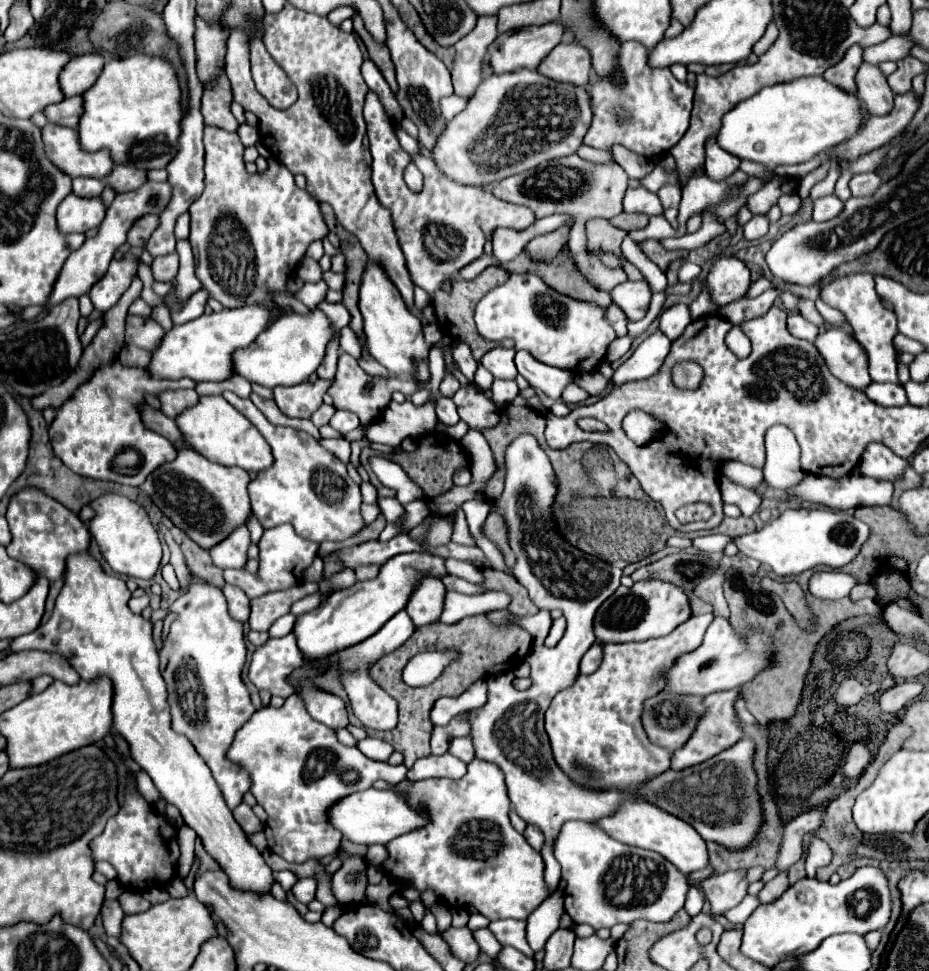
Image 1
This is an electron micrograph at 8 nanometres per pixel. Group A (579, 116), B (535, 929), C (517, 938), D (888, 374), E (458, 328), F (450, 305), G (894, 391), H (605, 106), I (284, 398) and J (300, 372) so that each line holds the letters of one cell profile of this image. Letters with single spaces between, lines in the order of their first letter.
A
B
C
D
E F
G
H
I
J

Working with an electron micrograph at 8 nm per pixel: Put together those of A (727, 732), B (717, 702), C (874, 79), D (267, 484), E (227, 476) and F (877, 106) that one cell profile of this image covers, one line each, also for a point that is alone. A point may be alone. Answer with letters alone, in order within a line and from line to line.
A B
C F
D
E

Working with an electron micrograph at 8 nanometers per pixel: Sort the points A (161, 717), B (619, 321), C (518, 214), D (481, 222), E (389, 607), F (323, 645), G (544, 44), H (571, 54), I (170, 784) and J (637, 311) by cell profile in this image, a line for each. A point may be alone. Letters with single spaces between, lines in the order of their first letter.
A I
B
C D
E F
G
H
J

